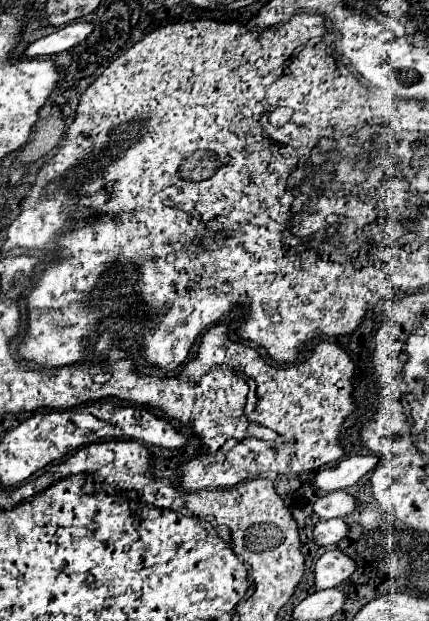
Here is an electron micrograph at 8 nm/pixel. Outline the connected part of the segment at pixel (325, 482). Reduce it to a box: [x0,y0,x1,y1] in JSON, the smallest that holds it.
[314,456,378,492]

